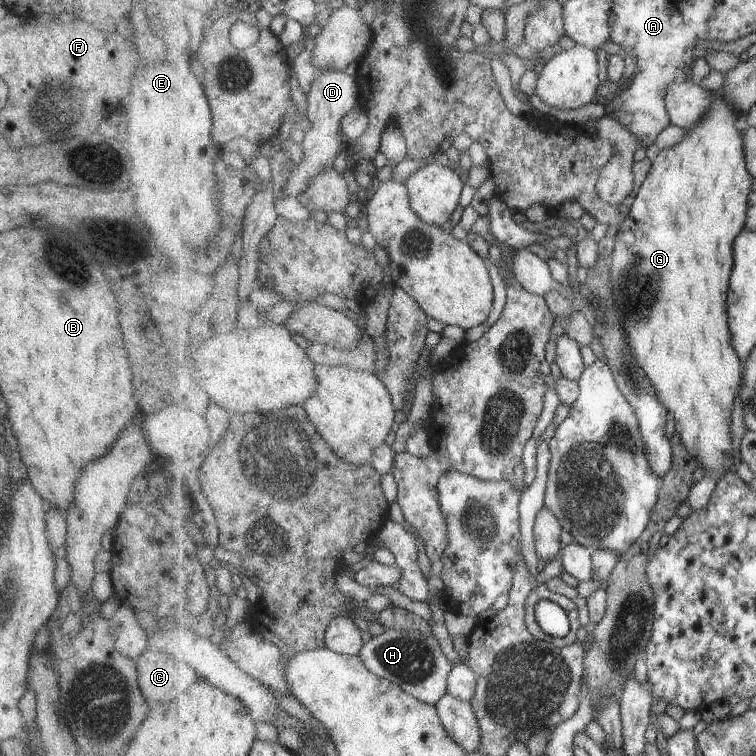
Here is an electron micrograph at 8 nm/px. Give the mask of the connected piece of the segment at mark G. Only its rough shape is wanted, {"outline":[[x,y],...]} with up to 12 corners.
{"outline":[[740,112],[659,150],[615,234],[620,327],[707,474],[735,471]]}

